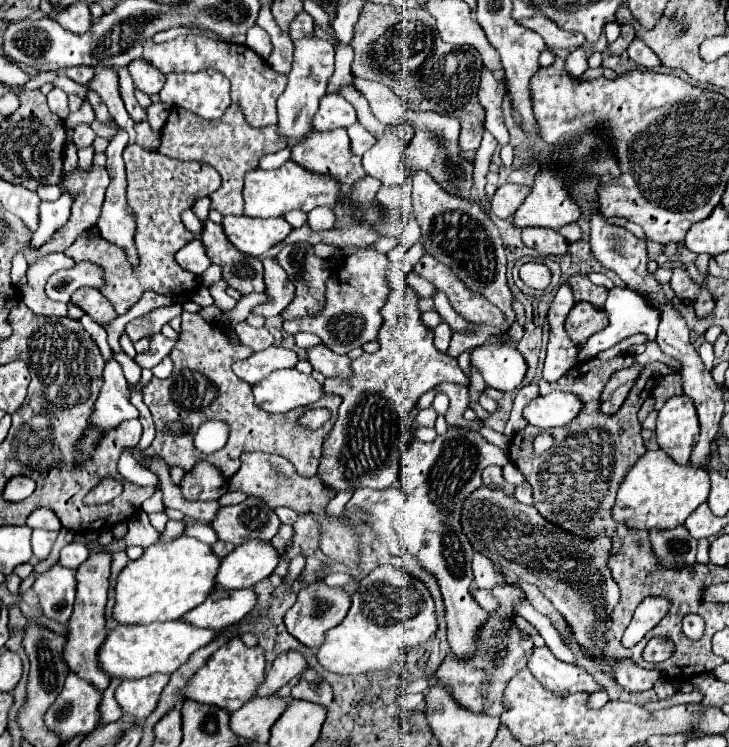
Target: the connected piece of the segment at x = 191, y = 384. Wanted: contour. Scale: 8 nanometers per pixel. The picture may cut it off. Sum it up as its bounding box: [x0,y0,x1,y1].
[143,312,333,476]

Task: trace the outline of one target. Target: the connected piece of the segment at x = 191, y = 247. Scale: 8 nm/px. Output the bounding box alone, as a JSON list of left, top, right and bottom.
[175,240,211,276]

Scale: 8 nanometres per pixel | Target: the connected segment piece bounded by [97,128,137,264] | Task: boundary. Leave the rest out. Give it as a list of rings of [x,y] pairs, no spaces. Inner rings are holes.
[[[117,128],[117,134],[113,136],[113,140],[107,146],[107,170],[109,170],[109,176],[111,176],[111,184],[109,184],[107,194],[105,194],[105,202],[103,202],[103,210],[101,210],[97,226],[99,226],[99,232],[105,240],[125,248],[131,264],[137,264],[135,248],[133,248],[133,236],[135,236],[135,230],[137,230],[137,222],[131,216],[131,212],[127,210],[127,196],[125,196],[127,180],[125,180],[125,164],[123,164],[123,158],[121,158],[121,154],[127,146],[127,140],[129,140],[129,136],[125,136],[125,132],[121,132],[121,128]]]

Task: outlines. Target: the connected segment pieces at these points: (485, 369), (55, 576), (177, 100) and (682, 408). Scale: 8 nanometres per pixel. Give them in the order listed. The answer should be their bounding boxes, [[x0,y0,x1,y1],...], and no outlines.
[[471,342,529,392],[33,564,75,624],[159,70,231,120],[657,396,699,464]]

